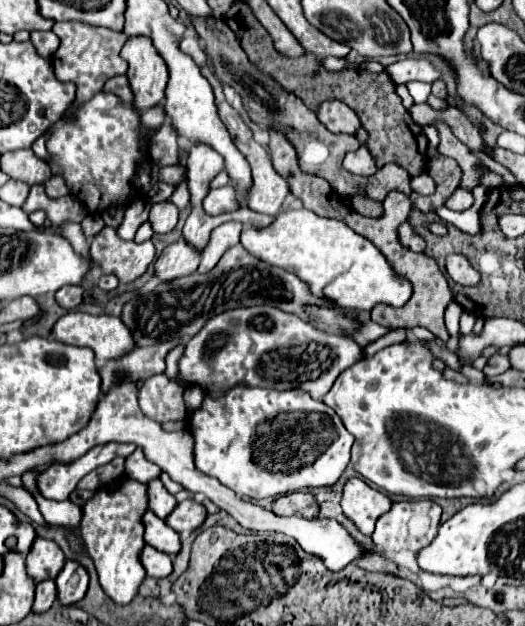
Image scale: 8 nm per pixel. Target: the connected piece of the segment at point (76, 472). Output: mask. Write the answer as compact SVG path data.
M98 446L86 452L84 458L68 464L52 464L44 472L36 476L36 486L40 486L40 494L48 500L68 500L68 496L76 490L76 484L92 472L96 466L104 466L112 462L116 456L130 456L136 446Z

